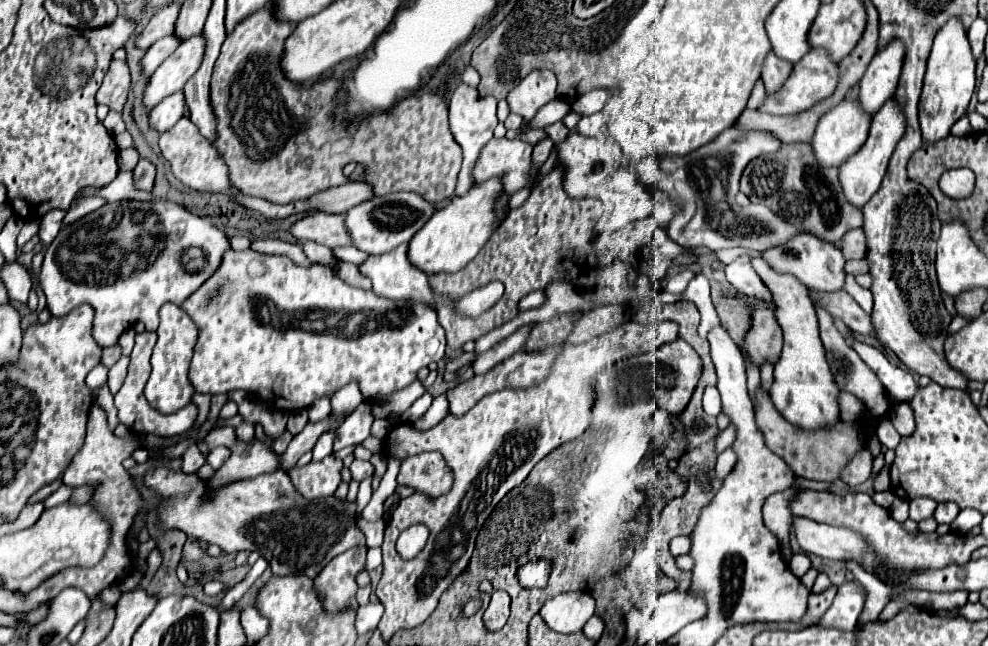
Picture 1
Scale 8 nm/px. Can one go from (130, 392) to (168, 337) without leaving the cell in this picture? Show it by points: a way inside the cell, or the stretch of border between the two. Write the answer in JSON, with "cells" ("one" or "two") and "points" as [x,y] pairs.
{"cells":"two","points":[[157,332],[158,338],[150,359],[152,366],[151,375],[145,384],[144,395],[155,410],[164,414]]}

